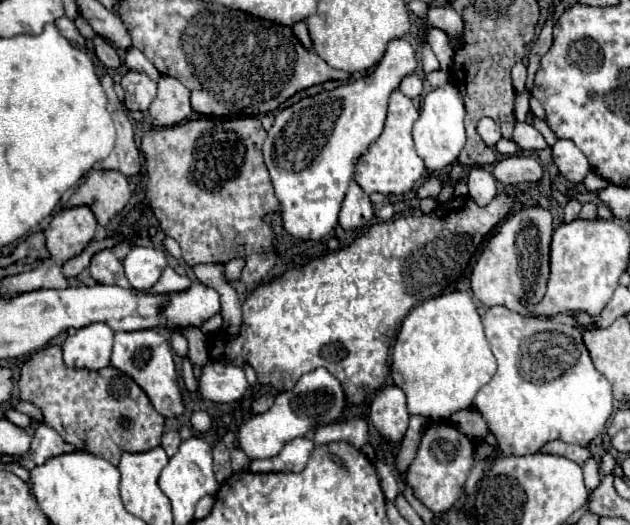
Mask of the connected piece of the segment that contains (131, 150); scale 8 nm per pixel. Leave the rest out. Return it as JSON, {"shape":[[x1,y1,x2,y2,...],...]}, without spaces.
{"shape":[[102,78,104,90,108,94,108,104,110,104,110,114,114,118,114,126,116,126,116,146,110,152,110,156,106,156,104,160,96,162,98,170,120,170,126,176,134,176,140,172,140,152,134,144,134,132,132,132,132,122,126,116,126,110,122,106,122,102,116,98,114,90,112,90,112,80]]}

